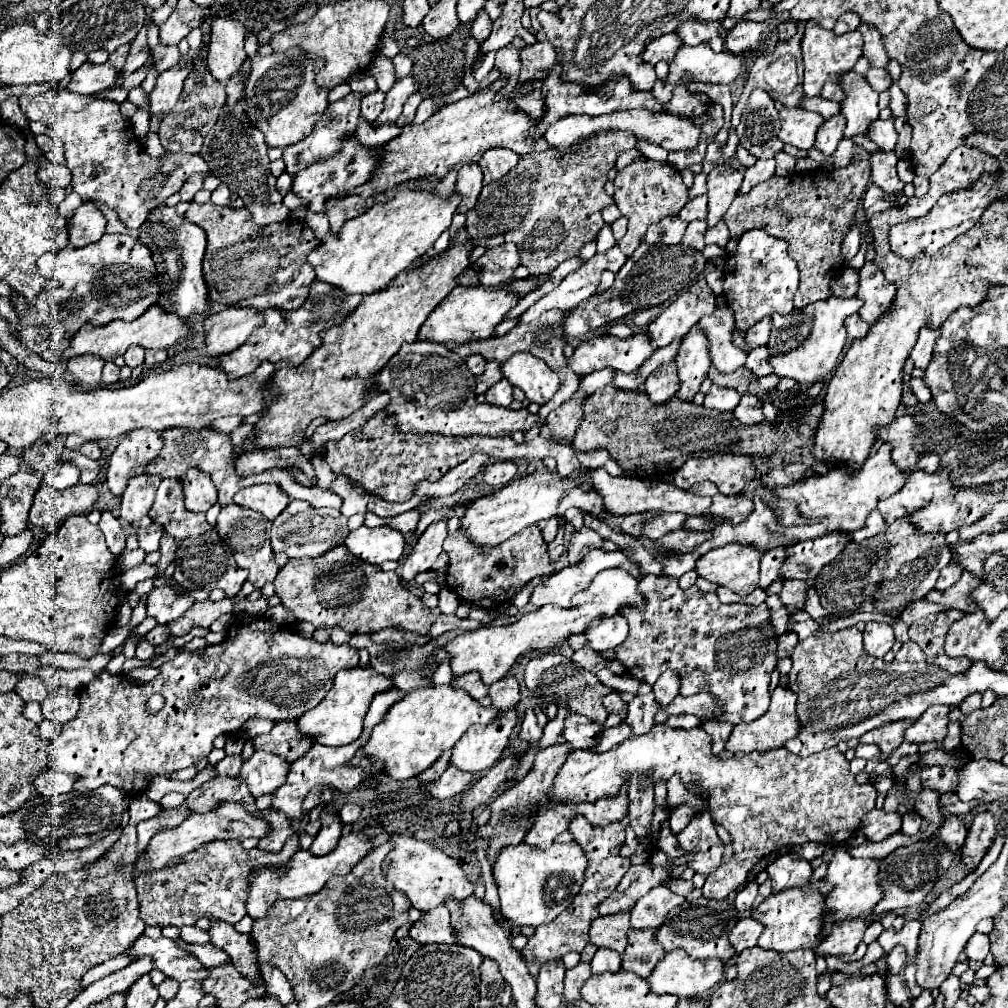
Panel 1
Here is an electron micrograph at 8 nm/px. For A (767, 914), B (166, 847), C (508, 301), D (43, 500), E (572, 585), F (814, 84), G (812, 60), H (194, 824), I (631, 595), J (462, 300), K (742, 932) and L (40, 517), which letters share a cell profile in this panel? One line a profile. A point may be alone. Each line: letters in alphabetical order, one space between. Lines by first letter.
A
B H
C J
D L
E
F G
I
K

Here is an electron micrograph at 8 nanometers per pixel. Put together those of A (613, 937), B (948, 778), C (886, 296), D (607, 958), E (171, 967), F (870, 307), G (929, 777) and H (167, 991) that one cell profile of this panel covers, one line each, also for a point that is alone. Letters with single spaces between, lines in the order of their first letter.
A
B G
C F
D
E
H

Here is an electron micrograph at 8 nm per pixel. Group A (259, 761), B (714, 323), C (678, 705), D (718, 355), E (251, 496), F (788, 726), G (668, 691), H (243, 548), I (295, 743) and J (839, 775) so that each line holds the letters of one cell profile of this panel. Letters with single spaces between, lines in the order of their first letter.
A
B D
C
E
F
G
H
I
J

